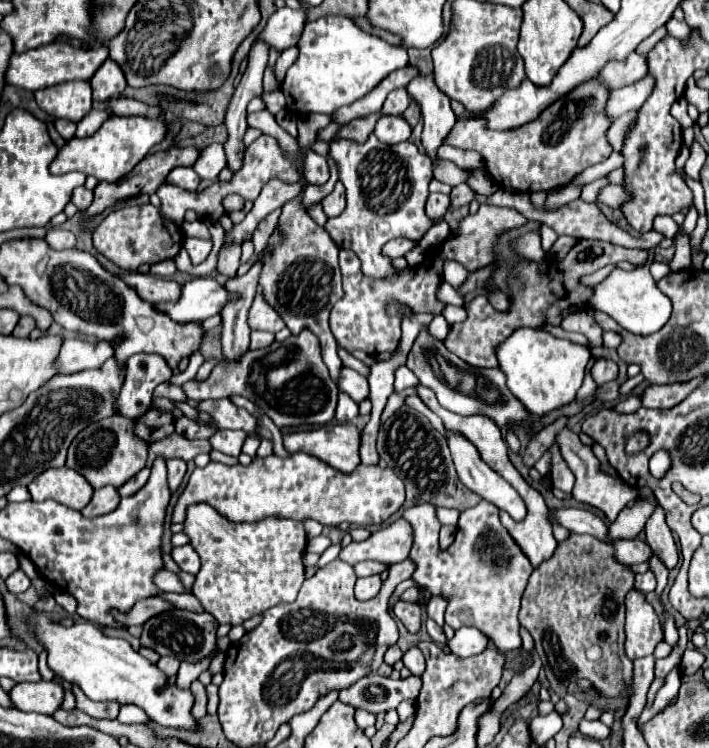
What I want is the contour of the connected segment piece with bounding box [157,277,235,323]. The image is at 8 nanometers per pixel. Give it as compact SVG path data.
M197 277L183 285L181 299L177 303L163 303L157 305L157 309L177 323L187 323L205 321L207 317L221 313L231 301L235 301L235 293L227 291L211 277Z

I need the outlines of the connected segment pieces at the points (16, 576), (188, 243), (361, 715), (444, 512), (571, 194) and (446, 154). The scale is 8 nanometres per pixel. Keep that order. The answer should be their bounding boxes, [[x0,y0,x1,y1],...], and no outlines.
[[5,569,31,595],[185,239,211,263],[355,709,375,729],[437,509,459,525],[545,187,581,211],[439,145,483,169]]

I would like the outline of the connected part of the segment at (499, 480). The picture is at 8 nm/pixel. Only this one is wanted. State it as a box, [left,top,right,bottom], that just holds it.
[445,429,527,521]

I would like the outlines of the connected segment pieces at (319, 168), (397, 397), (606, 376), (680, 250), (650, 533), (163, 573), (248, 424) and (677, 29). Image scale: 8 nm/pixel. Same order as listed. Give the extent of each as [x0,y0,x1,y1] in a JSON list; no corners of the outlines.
[[303,149,329,185],[380,387,417,426],[591,359,617,385],[669,229,691,271],[645,505,677,569],[155,569,183,593],[197,399,255,433],[667,19,691,41]]

